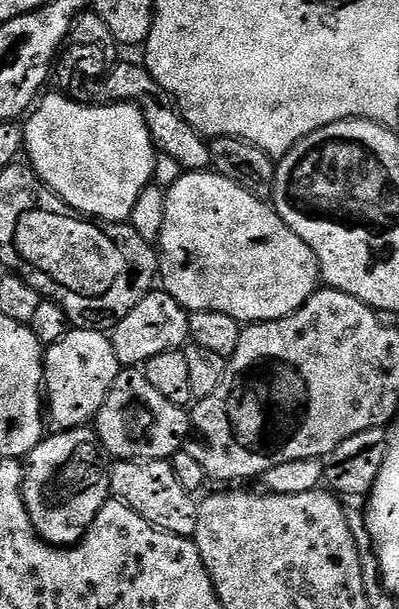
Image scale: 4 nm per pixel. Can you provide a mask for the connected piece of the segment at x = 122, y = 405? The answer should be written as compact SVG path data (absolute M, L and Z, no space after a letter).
M123 367L104 406L100 406L96 417L96 431L103 449L114 460L169 460L171 456L183 451L185 444L182 443L192 436L192 420L186 408L168 402L168 398L164 398L164 394L160 394L160 390L156 390L152 382L148 382L145 371Z

